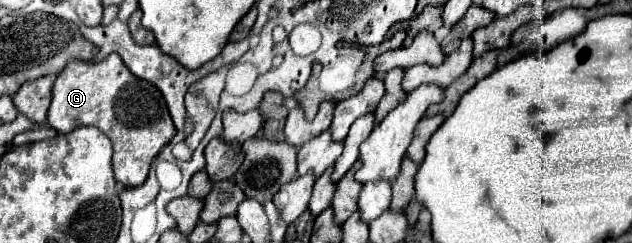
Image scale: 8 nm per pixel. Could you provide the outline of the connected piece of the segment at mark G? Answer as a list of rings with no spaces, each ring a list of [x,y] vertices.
[[[110,54],[102,62],[68,62],[52,88],[48,124],[58,132],[84,124],[100,128],[112,140],[114,178],[124,186],[142,186],[152,160],[176,134],[160,90],[136,78],[118,54]]]

